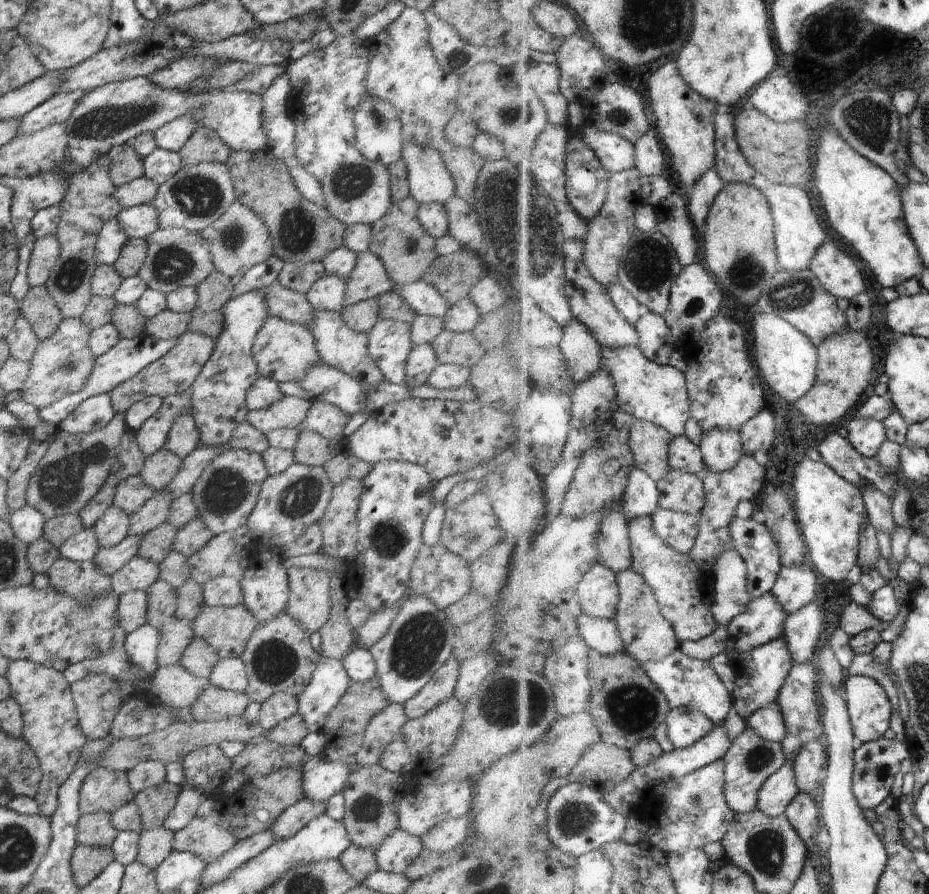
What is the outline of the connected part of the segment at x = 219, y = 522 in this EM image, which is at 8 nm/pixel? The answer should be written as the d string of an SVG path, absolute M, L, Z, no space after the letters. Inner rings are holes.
M228 446L222 448L219 456L202 472L198 481L194 483L192 490L194 503L198 508L198 516L212 532L212 535L220 535L247 525L248 516L254 511L262 484L268 476L262 456L243 449L230 449Z

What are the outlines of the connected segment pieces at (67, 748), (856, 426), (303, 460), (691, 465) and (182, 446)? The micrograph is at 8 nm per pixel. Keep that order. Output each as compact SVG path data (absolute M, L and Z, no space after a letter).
M19 659L11 662L5 678L11 687L11 698L18 704L21 711L23 721L21 738L33 749L41 769L42 779L39 783L38 793L33 800L40 808L40 815L50 819L57 810L58 790L73 772L81 758L82 748L90 739L86 739L81 732L77 709L73 702L71 685L64 679L62 671L58 671L56 667L50 668L25 659Z
M857 416L846 428L849 440L868 457L877 457L889 439L884 422L871 417Z
M300 431L293 451L295 463L312 467L323 467L330 458L329 441L311 431Z
M687 435L676 437L671 445L671 466L703 475L708 469L703 449Z
M188 411L177 417L175 424L170 428L165 450L172 452L182 462L201 444L199 429L196 427Z

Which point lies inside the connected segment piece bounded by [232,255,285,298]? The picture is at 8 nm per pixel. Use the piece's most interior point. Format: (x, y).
(263, 275)

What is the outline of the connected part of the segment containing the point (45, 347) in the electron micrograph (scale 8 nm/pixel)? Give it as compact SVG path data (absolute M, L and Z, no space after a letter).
M64 319L53 336L40 341L29 363L29 376L21 391L22 398L40 410L79 392L95 366L95 357L88 347L89 334L79 319Z

